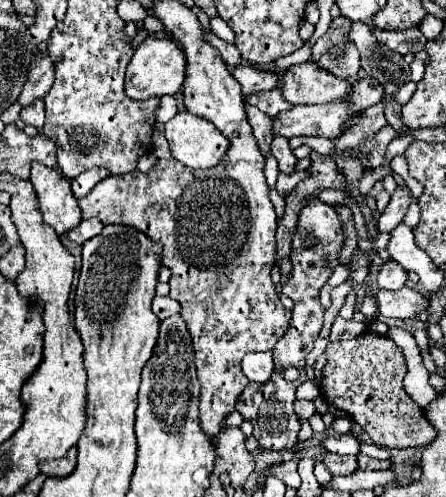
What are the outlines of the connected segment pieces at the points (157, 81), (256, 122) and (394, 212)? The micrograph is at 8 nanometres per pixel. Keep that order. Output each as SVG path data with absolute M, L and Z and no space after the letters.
M146 38L134 52L126 68L126 94L134 100L146 100L152 96L178 94L186 80L186 54L170 38Z
M246 104L246 114L248 114L248 122L254 130L254 136L258 140L258 146L262 150L262 154L270 152L270 142L272 142L272 120L270 116L266 116L264 112L260 112L260 108Z
M406 184L396 186L396 190L394 190L394 194L390 198L390 204L386 208L386 212L380 216L378 230L382 230L382 232L394 230L402 222L402 218L406 216L410 204L412 204L412 192L410 192L410 188Z

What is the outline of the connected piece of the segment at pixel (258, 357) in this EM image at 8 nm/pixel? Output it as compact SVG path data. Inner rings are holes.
M248 352L242 360L242 370L248 376L248 380L264 382L274 372L274 360L272 352Z

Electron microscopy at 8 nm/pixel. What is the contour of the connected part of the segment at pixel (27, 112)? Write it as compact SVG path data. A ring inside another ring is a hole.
M36 98L30 106L22 108L20 118L24 120L24 124L32 124L32 126L36 126L40 130L42 124L44 124L44 100Z

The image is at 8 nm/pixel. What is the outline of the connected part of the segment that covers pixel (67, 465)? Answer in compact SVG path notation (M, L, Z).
M70 448L68 454L64 458L58 458L58 460L44 460L40 464L40 472L44 476L68 476L74 466L76 466L76 454L78 454L78 448Z

